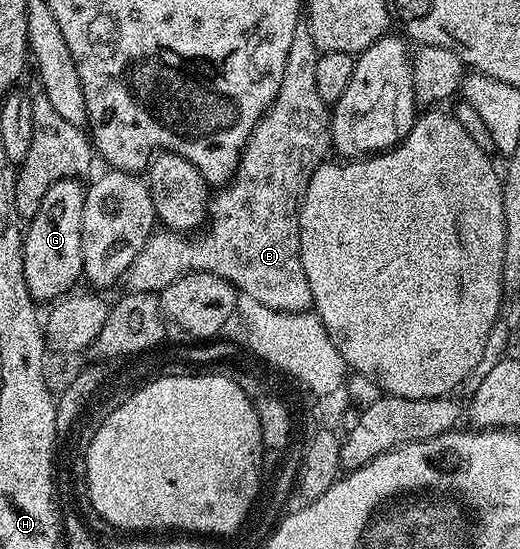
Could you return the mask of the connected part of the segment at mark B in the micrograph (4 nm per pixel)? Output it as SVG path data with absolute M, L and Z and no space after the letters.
M301 22L290 41L290 54L286 54L282 86L248 139L236 173L217 191L220 192L217 196L215 193L211 197L206 227L191 234L154 231L128 270L126 283L131 291L159 294L185 272L209 272L226 278L235 286L237 293L249 295L270 310L306 312L312 308L312 291L306 270L302 270L300 253L300 203L306 194L306 186L310 186L314 170L325 163L327 156L324 155L332 148L330 106L322 102L318 85L314 82L319 57L307 23Z

